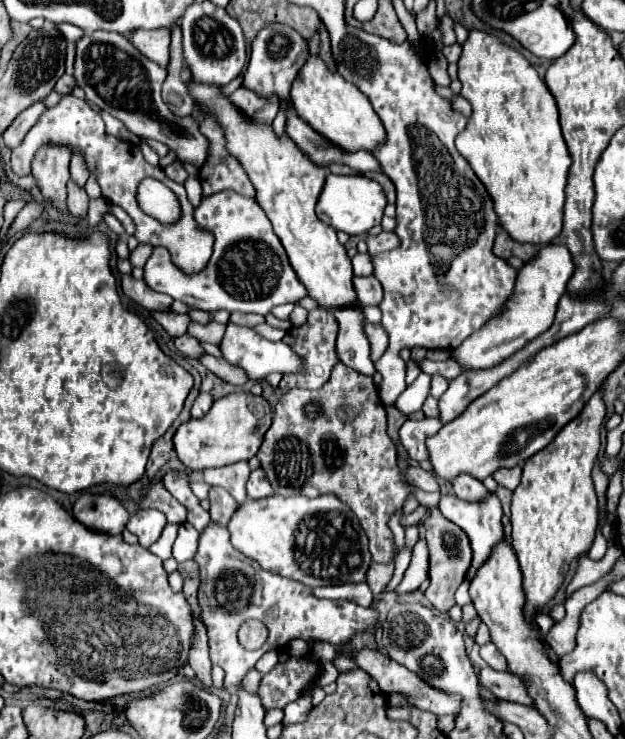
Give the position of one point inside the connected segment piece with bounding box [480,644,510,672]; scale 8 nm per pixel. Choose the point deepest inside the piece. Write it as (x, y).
(492, 657)

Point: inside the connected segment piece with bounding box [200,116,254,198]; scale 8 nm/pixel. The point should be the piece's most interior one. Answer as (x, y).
(221, 172)

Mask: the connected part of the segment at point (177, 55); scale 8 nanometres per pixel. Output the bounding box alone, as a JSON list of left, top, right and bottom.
[162,20,194,116]

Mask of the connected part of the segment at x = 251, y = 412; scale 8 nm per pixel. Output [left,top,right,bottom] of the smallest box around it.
[172,392,272,472]

